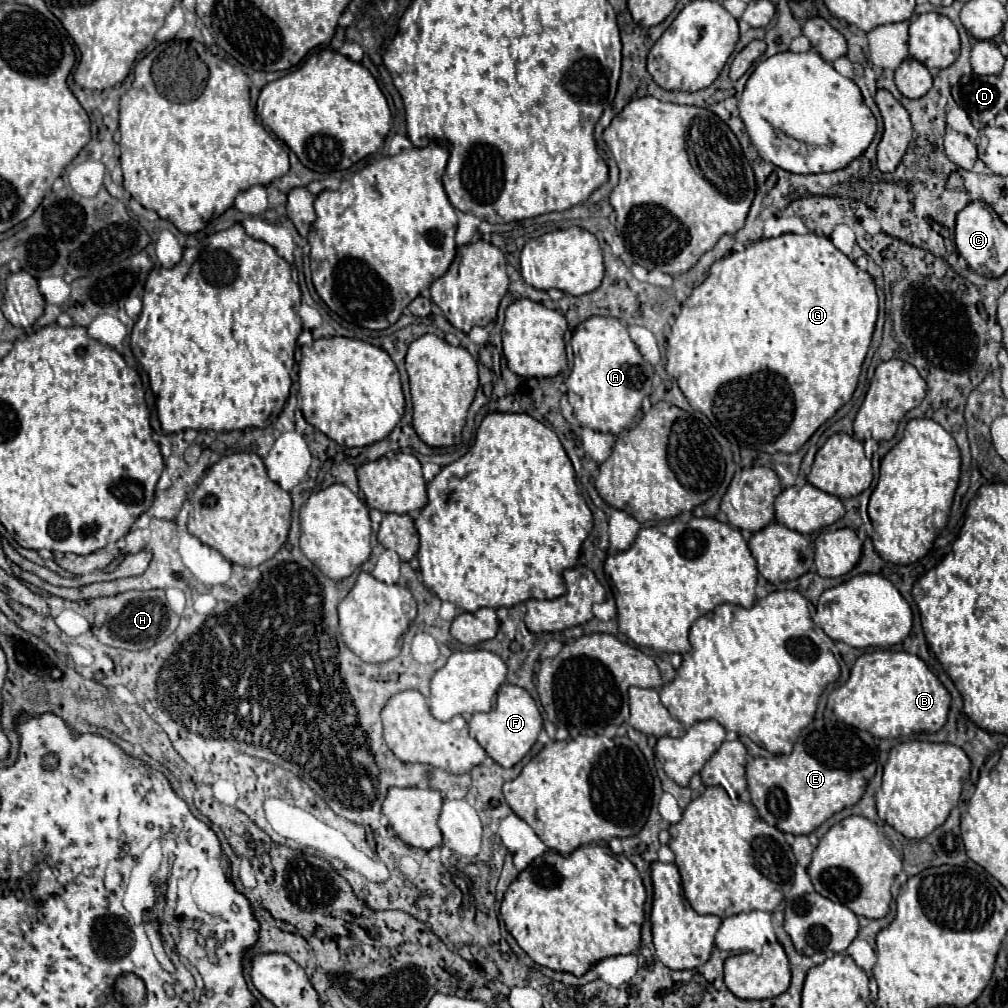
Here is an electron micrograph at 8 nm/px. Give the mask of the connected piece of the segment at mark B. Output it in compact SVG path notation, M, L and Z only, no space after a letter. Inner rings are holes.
M869 652L857 658L849 680L833 690L827 707L839 720L877 738L908 737L922 732L937 732L945 726L951 696L927 664L909 652Z

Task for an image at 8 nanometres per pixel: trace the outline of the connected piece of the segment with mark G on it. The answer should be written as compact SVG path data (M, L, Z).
M809 232L805 236L783 234L777 238L763 238L747 246L743 252L733 252L717 260L711 266L705 282L699 284L693 290L693 294L681 304L681 312L675 318L671 336L667 338L667 366L665 368L677 380L687 402L695 410L703 412L711 420L711 424L715 424L715 428L731 444L737 444L739 448L769 452L769 454L773 452L791 454L791 452L797 452L825 420L829 420L843 404L851 400L859 382L865 354L871 344L875 322L877 322L877 294L875 294L873 278L865 270L861 270L853 260L849 260L841 250L837 250L827 236Z

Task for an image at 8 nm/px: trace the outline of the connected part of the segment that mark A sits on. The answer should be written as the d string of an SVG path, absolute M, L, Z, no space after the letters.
M593 316L573 330L571 338L575 364L565 380L567 398L581 426L597 432L621 434L635 418L641 402L651 390L653 366L643 360L637 346L629 338L627 328L615 318Z

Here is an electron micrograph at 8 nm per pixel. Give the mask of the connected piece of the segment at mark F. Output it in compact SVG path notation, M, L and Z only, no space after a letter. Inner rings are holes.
M503 684L499 688L497 704L491 712L485 714L477 712L469 718L471 736L483 746L487 756L491 756L503 768L513 768L517 762L525 758L525 754L537 742L541 728L543 728L543 718L535 700L527 694L527 690L513 684Z

